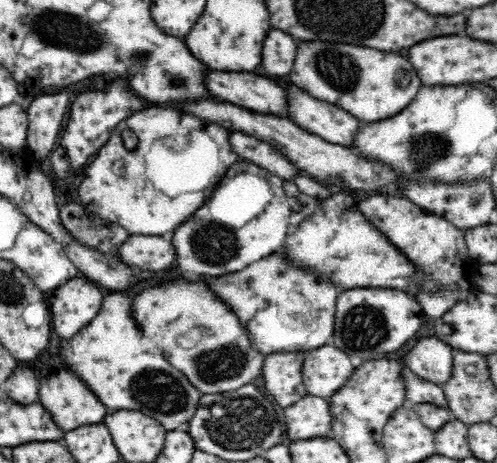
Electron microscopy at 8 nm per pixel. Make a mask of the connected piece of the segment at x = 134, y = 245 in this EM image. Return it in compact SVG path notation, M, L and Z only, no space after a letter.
M129 236L118 248L120 261L126 265L138 266L142 271L167 270L176 260L173 242L160 236Z

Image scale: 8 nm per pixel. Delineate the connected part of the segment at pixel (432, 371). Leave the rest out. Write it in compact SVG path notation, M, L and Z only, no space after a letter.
M437 338L420 340L402 358L413 372L433 383L443 384L451 377L453 370L452 345Z

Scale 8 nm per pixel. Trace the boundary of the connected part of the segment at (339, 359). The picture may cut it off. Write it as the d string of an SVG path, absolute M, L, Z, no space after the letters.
M324 345L306 352L303 383L308 395L328 400L346 384L354 366L350 358L335 345Z

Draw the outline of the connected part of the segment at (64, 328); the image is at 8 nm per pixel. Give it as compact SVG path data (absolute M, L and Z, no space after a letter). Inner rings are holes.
M79 276L56 288L48 308L52 310L52 328L62 338L72 338L98 314L102 306L102 288L87 277Z

